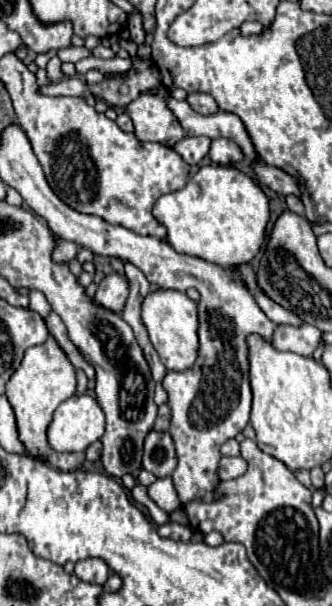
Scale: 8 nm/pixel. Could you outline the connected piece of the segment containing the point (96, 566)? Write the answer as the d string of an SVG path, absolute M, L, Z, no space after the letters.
M86 558L76 562L74 574L84 580L84 582L94 582L94 584L104 584L108 580L108 564L100 558Z

